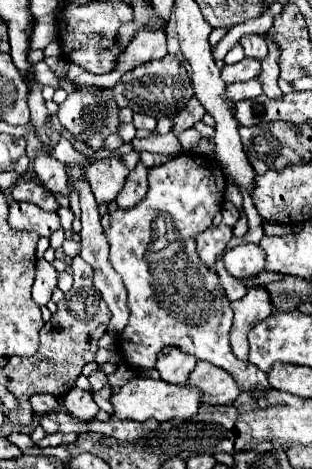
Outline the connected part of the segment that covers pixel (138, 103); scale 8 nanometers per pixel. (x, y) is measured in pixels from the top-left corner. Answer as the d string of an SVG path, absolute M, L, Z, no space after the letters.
M166 55L162 59L154 59L140 67L134 67L112 87L112 91L118 107L130 107L134 113L144 111L146 115L152 115L156 119L176 117L186 107L188 99L194 95L188 71L174 55Z

